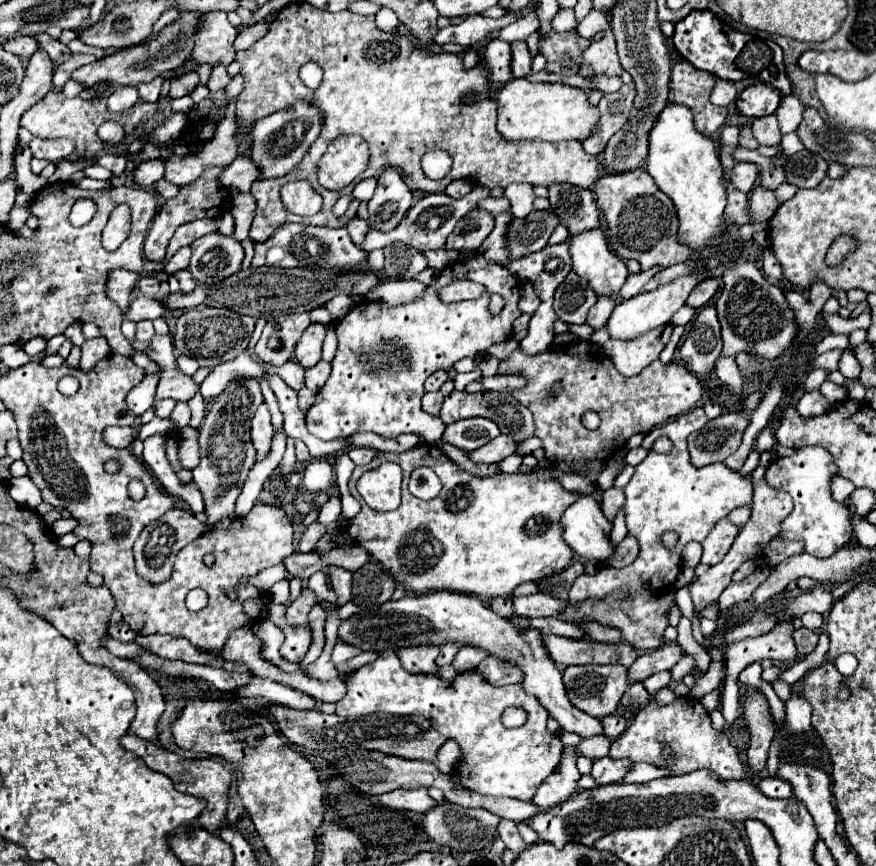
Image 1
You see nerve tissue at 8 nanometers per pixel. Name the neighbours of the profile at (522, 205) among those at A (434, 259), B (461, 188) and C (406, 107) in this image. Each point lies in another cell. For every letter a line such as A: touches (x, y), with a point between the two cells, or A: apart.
A: apart
B: apart
C: touches (519, 182)

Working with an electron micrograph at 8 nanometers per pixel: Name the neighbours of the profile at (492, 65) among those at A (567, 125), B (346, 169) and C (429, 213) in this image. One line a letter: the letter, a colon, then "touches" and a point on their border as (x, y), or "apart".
A: touches (502, 86)
B: apart
C: apart

